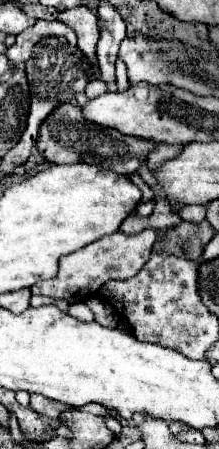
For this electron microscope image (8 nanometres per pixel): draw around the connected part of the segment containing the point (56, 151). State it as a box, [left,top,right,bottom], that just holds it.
[35,104,155,174]

